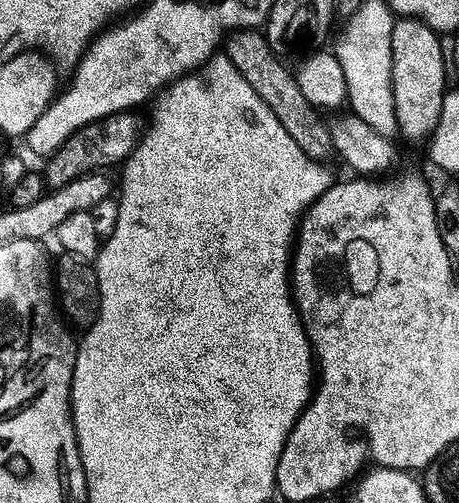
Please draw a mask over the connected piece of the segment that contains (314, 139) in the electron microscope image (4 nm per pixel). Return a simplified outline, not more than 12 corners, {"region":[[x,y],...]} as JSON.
{"region":[[255,30],[227,57],[310,161],[334,155],[331,134],[292,69]]}

